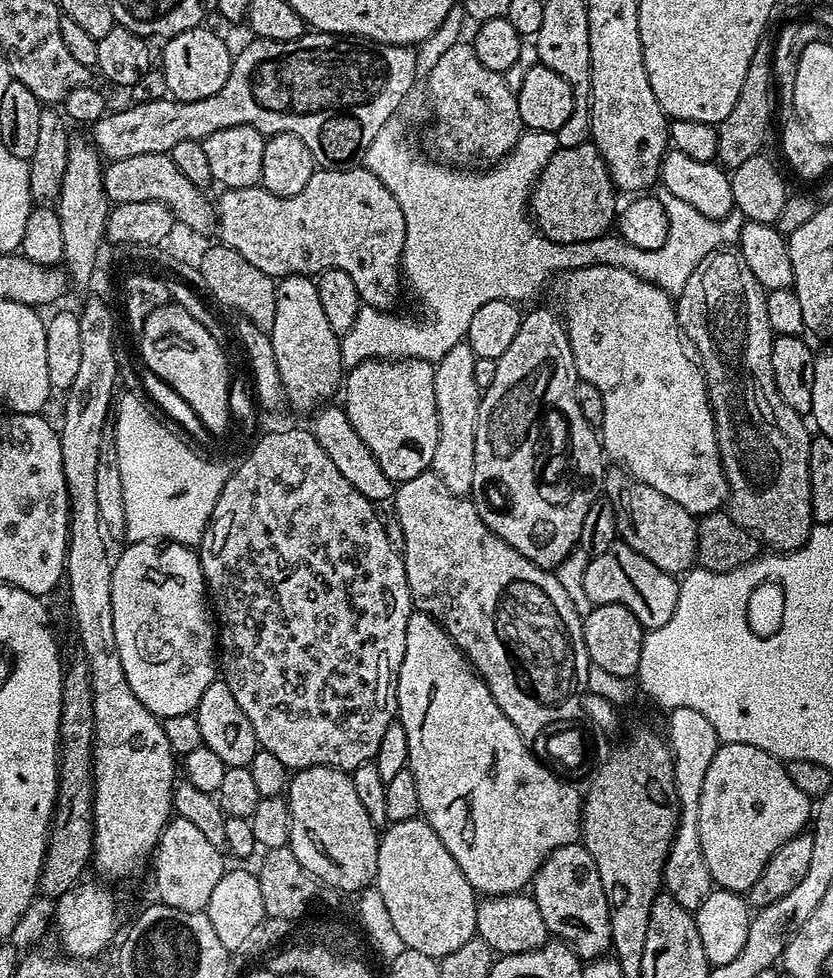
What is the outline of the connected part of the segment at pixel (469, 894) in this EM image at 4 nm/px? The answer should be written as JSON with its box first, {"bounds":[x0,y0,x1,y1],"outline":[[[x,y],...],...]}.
{"bounds":[374,818,478,958],"outline":[[[423,818],[398,820],[383,829],[374,887],[386,902],[398,938],[410,950],[439,958],[466,946],[476,936],[478,893],[466,882],[454,854],[442,846],[442,838]]]}

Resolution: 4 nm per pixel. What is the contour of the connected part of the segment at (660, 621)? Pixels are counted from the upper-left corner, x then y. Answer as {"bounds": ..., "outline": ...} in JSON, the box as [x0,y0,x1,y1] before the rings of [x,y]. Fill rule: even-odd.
{"bounds":[586,542,680,630],"outline":[[[617,542],[602,554],[591,557],[586,566],[586,598],[590,598],[593,605],[621,604],[638,618],[641,628],[651,630],[666,626],[670,622],[670,614],[674,614],[674,606],[678,606],[680,585],[677,577],[669,572],[658,570],[654,562],[642,558],[638,550],[628,544]]]}

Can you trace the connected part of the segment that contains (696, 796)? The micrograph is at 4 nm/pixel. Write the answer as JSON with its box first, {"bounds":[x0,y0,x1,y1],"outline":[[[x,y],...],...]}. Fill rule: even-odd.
{"bounds":[662,708,722,914],"outline":[[[673,708],[667,716],[668,736],[666,735],[666,740],[672,754],[676,798],[681,809],[680,825],[676,828],[676,834],[664,863],[662,888],[674,902],[678,902],[678,906],[694,914],[700,909],[702,902],[706,902],[706,898],[714,891],[710,866],[706,866],[706,858],[702,854],[702,842],[698,834],[698,810],[706,770],[710,770],[710,762],[722,742],[716,737],[714,726],[710,726],[710,722],[706,722],[706,718],[702,718],[702,714],[698,714],[696,710]]]}

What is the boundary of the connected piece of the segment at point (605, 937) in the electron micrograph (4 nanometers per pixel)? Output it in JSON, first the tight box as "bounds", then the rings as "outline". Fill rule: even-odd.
{"bounds":[530,843,612,961],"outline":[[[583,843],[555,848],[536,869],[530,885],[530,895],[542,910],[542,922],[555,939],[569,945],[581,961],[603,957],[612,946],[612,927],[608,899],[598,878],[598,866],[584,849]]]}

